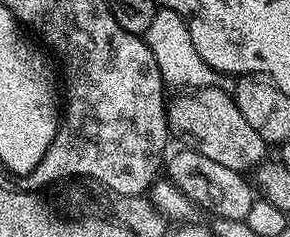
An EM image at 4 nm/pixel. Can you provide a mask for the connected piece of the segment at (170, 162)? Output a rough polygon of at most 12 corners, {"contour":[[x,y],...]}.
{"contour":[[192,148],[164,172],[218,220],[245,221],[253,183]]}

